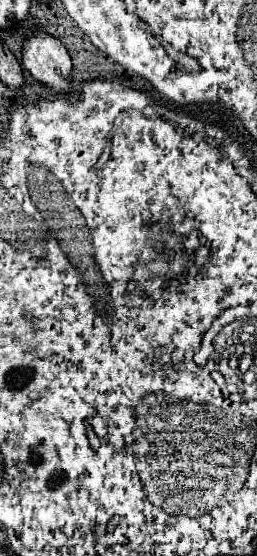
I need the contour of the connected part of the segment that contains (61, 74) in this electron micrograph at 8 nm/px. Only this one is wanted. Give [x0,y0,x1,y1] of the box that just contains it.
[23,34,71,92]

